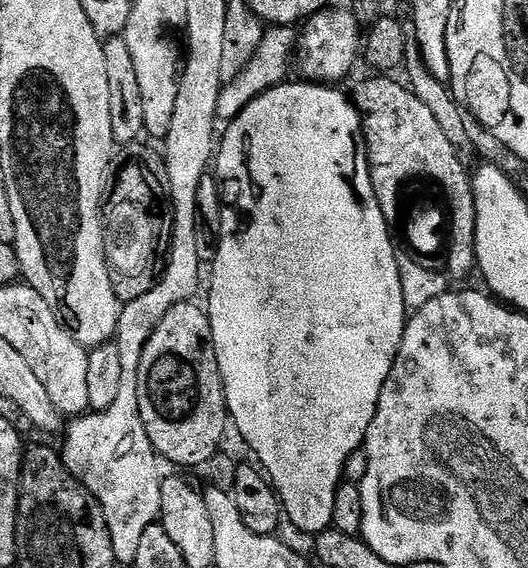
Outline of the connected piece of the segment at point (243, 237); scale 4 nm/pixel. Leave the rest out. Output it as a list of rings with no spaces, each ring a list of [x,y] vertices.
[[[286,81],[279,83],[277,86],[270,88],[269,91],[262,92],[261,95],[255,97],[253,101],[248,103],[242,111],[234,117],[228,124],[229,127],[225,131],[225,136],[220,136],[219,146],[215,151],[215,174],[217,176],[217,188],[219,189],[219,197],[221,198],[221,240],[219,241],[219,253],[215,257],[215,261],[211,264],[213,276],[209,279],[209,303],[207,302],[207,314],[209,324],[211,325],[211,333],[213,334],[213,344],[215,345],[215,357],[219,365],[219,373],[221,374],[221,384],[225,390],[225,410],[228,418],[237,426],[239,434],[245,438],[245,443],[251,450],[257,454],[256,462],[263,468],[264,474],[267,476],[270,483],[273,484],[273,489],[277,493],[277,498],[281,500],[283,515],[286,520],[289,519],[302,531],[305,535],[316,537],[323,531],[328,531],[333,527],[333,514],[335,513],[335,493],[337,487],[342,483],[345,471],[345,466],[349,463],[349,458],[353,454],[362,450],[365,438],[369,432],[371,421],[377,412],[379,405],[379,397],[383,393],[383,385],[387,381],[387,377],[391,373],[391,365],[397,356],[397,350],[401,344],[401,338],[405,332],[405,324],[407,322],[407,312],[405,302],[403,301],[403,285],[399,277],[399,258],[398,248],[393,242],[393,236],[387,225],[387,221],[383,217],[383,209],[379,205],[379,201],[375,197],[375,189],[371,181],[371,173],[369,172],[369,152],[365,149],[365,144],[361,138],[363,135],[363,116],[357,110],[357,104],[353,102],[348,94],[344,95],[341,91],[336,91],[336,86],[326,85],[321,81]]]

